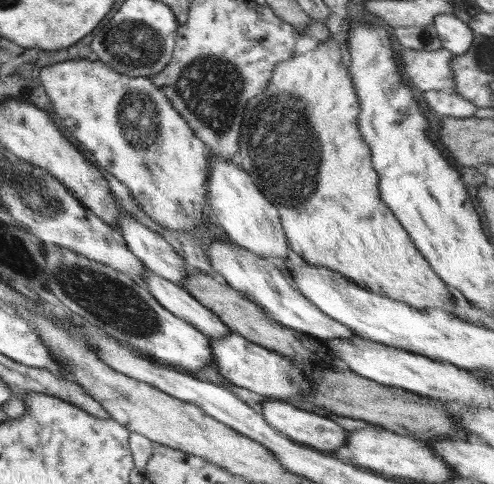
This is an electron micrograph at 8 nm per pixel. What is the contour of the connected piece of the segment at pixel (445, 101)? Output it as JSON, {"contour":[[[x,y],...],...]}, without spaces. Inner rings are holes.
{"contour":[[[455,89],[441,91],[423,91],[420,93],[430,110],[438,116],[472,116],[478,108],[463,96],[460,96]]]}

